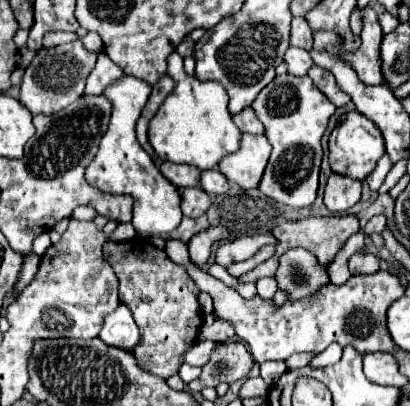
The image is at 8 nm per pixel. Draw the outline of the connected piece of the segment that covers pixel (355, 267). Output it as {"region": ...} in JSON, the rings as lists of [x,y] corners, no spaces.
{"region":[[[357,253],[351,257],[351,273],[361,275],[361,273],[375,273],[379,269],[379,257],[371,253]]]}

